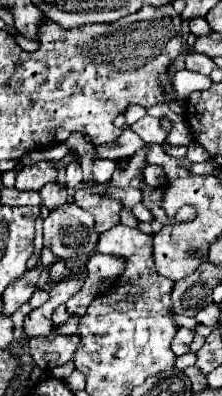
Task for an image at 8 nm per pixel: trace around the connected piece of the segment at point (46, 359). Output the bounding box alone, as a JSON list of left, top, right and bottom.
[28,334,80,370]

